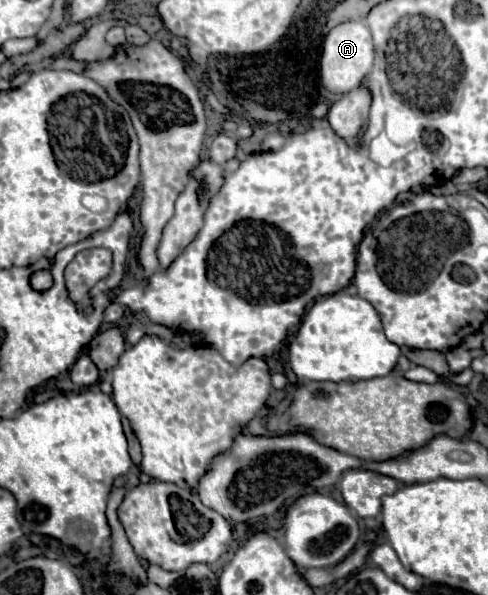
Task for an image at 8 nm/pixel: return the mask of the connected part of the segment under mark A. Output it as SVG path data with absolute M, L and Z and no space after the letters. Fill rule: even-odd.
M345 21L333 27L323 41L321 55L321 81L331 93L353 91L373 67L373 39L369 27L363 21Z

